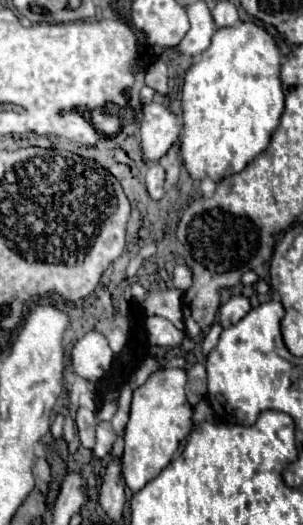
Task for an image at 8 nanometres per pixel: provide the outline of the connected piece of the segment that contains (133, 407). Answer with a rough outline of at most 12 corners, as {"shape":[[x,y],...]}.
{"shape":[[186,372],[132,394],[122,478],[142,490],[192,430]]}

